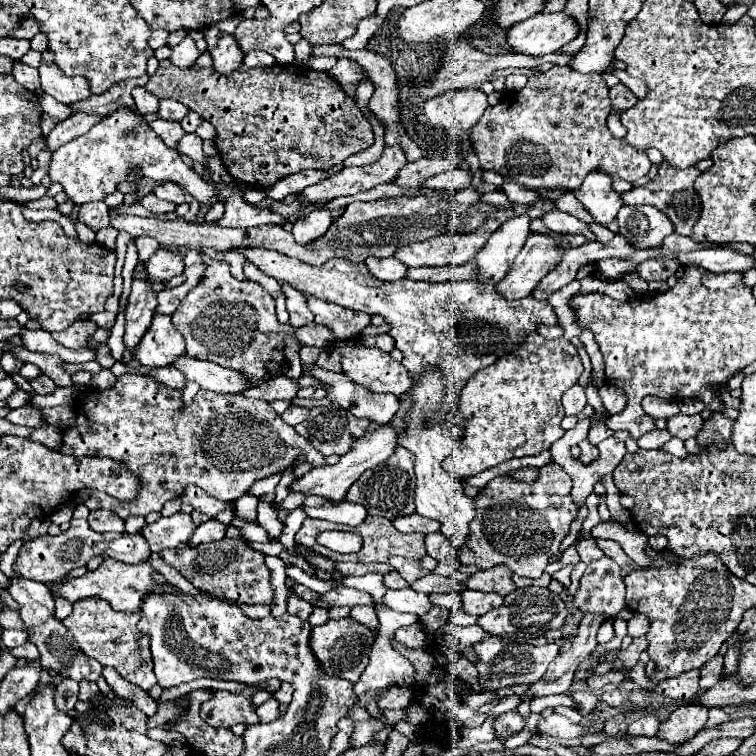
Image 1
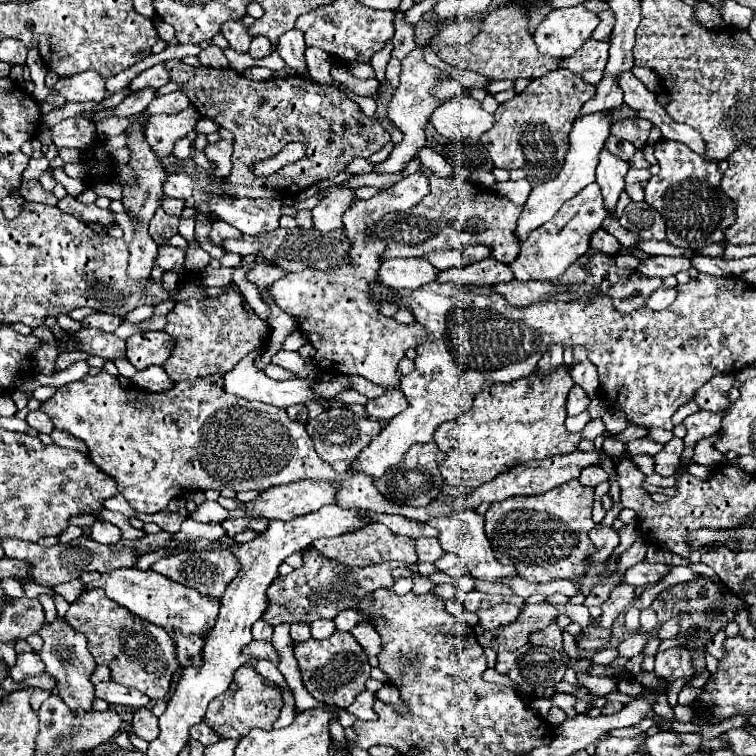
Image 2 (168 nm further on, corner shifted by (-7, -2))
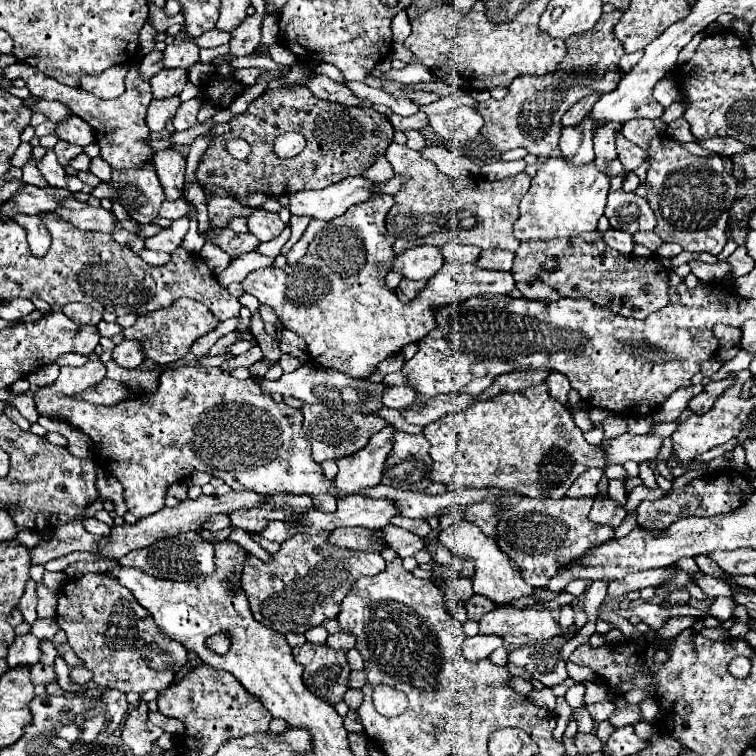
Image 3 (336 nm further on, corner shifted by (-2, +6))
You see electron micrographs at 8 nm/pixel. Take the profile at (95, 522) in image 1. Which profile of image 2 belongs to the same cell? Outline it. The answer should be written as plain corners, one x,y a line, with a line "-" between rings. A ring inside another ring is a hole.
97,519
91,525
91,537
95,541
99,541
99,543
117,543
121,539
121,531
113,523
107,523
107,521

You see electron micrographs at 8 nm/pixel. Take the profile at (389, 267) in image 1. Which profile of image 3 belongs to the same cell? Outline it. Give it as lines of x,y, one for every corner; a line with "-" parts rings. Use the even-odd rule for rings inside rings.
422,245
398,255
392,269
400,271
406,279
430,279
442,267
442,263
444,259
438,247

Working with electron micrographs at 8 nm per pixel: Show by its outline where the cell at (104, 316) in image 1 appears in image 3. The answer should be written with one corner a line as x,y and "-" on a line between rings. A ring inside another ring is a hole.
72,303
72,305
66,305
64,309
62,309
62,313
66,315
66,317
70,317
74,323
78,323
78,325
96,325
100,319
102,319
102,315
98,313
98,311
94,311
92,307
86,307
86,305
82,305
82,303

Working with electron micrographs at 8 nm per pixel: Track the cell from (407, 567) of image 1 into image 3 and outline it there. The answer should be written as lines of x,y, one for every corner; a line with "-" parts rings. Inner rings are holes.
322,531
322,535
294,535
294,539
286,539
286,543
280,543
278,553
270,553
270,563
260,561
252,553
246,555
244,561
244,573
242,573
242,589
248,595
252,617
262,623
264,627
270,627
282,635
288,631
292,633
306,633
308,629
322,625
326,619
336,619
340,613
342,597
346,597
346,591
356,583
362,575
376,575
384,571
386,561
380,553
374,551
350,551
342,547
330,547
328,543
330,533

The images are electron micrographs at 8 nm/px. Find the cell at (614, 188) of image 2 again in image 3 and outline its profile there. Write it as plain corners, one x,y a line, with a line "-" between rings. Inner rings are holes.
598,123
594,129
594,151
596,151
596,167
600,171
606,171
606,163
610,159
616,159
616,135
620,133
620,123

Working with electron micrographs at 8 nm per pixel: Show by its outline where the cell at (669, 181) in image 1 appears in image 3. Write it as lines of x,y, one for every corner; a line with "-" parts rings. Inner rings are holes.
658,135
650,141
648,149
648,159
650,159
650,167
648,167
648,177
646,177
646,185
648,185
648,203
658,219
656,225
656,233
662,237
662,241
674,241
678,245
682,245
684,251
690,253
712,253
712,255
720,255
724,245
726,245
726,223
728,223
728,209
734,203
736,197
736,181
734,177
728,173
724,161
718,155
712,157
698,157
692,155
688,149
684,149
676,139
672,139
670,135

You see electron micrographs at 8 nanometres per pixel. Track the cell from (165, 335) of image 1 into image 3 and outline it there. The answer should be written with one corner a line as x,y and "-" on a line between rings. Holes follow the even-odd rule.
124,339
120,345
114,347
112,351
112,359
126,369
136,369
142,361
144,361
144,353
142,353
142,345
138,341
130,341

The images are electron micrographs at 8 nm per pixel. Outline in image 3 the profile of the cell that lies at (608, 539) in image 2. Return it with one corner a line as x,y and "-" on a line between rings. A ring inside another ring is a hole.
594,497
594,505
590,511
590,521
592,523
600,523
600,525
610,525
610,527
620,527
620,523
626,517
626,509
624,505
620,505
618,501
606,497

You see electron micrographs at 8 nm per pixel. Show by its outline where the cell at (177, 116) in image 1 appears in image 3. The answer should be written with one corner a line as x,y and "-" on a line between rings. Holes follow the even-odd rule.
162,69
158,75
154,75
154,79
150,79
152,93
156,99
178,95
184,89
186,81
188,77
186,77
186,71
182,69
170,69
170,71

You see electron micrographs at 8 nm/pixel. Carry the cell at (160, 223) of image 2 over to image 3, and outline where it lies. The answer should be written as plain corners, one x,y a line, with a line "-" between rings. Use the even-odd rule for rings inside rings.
144,163
138,171
112,171
112,179
94,187
92,195
118,201
138,223
152,223
164,201
164,191
152,163

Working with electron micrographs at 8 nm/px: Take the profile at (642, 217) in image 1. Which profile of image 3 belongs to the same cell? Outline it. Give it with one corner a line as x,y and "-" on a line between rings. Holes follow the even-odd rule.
622,189
608,195
608,205
604,215
610,221
612,229
636,233
636,231
654,231
656,217
646,199
636,193
626,193

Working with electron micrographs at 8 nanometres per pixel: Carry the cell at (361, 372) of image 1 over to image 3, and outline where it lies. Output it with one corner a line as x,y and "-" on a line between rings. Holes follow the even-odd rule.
376,193
372,201
354,205
344,215
328,221
326,227
320,233
316,233
314,241
308,245
306,255
296,265
258,269
258,271
252,271
242,281
244,293
250,293
262,305
272,307
282,327
298,333
306,341
308,353
316,365
338,369
354,379
364,379
364,377
368,379
376,371
380,361
384,361
386,357
394,353
400,353
404,345
416,343
424,335
428,335
428,331
432,331
436,325
436,317
434,317
436,309
444,305
464,303
466,299
476,295
490,295
490,293
508,295
516,287
512,273
478,269
476,263
468,263
468,265
444,263
442,269
428,280
426,287
414,301
402,303
396,297
396,293
386,287
386,281
384,281
396,257
396,253
392,251
394,241
388,239
386,223
384,223
392,203
394,203
392,195

